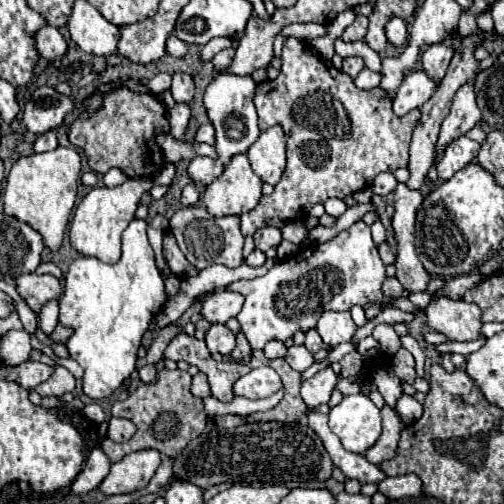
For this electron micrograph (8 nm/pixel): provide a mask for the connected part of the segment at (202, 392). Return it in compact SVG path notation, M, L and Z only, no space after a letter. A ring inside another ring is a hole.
M197 373L197 375L193 377L191 393L193 393L195 397L201 397L201 399L205 399L205 397L209 397L209 395L211 395L211 391L209 391L209 381L207 381L207 375L203 375L203 373Z

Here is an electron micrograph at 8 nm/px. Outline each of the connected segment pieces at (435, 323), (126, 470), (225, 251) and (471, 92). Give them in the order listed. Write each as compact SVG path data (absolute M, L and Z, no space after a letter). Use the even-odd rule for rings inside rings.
M447 297L431 299L425 309L427 325L453 341L473 341L481 331L481 309L475 303L451 301Z
M155 449L129 453L121 461L111 465L111 473L103 479L99 489L105 495L123 495L145 489L159 465L161 453Z
M181 207L173 213L171 233L177 239L187 261L197 269L203 271L209 265L225 265L225 267L239 267L241 265L241 249L243 249L243 235L239 231L239 217L215 217L205 207Z
M467 81L455 93L451 111L441 125L441 133L437 141L437 157L447 143L451 143L459 135L465 135L469 129L479 125L479 121L481 121L481 111L475 99L475 81Z

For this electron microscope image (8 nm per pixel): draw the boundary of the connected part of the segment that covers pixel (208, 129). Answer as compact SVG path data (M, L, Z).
M211 123L199 127L199 131L197 131L197 141L199 141L199 143L209 143L209 145L215 143L215 129L213 129Z

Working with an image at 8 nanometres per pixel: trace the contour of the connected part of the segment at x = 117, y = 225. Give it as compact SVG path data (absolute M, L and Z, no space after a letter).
M127 179L117 187L93 187L87 197L77 205L71 225L69 225L69 239L71 247L77 249L81 255L93 255L103 263L117 263L121 259L121 235L135 219L135 211L139 207L141 195L149 191L153 181L149 179Z

